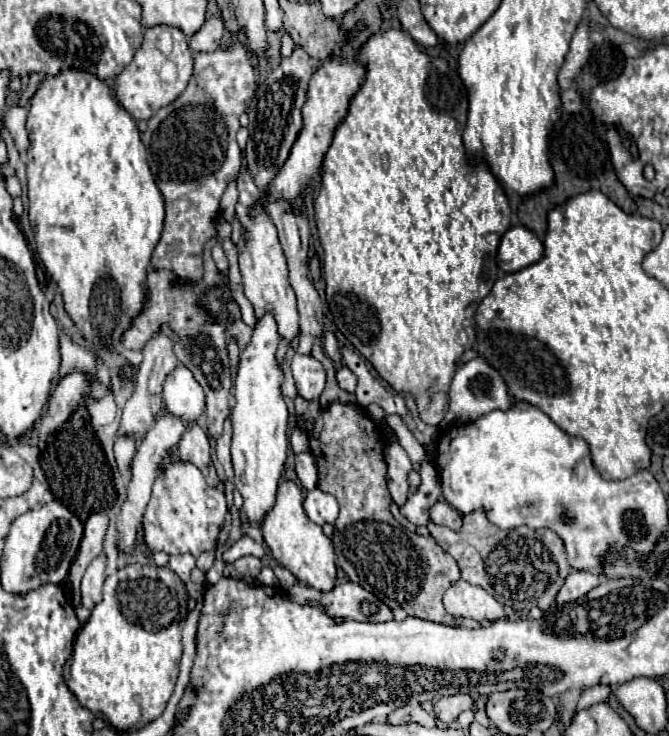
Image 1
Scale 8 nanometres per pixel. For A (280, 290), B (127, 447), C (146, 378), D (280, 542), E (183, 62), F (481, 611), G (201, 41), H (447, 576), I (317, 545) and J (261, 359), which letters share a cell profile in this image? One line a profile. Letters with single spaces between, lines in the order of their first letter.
A
B
C
D I
E
F
G
H
J

